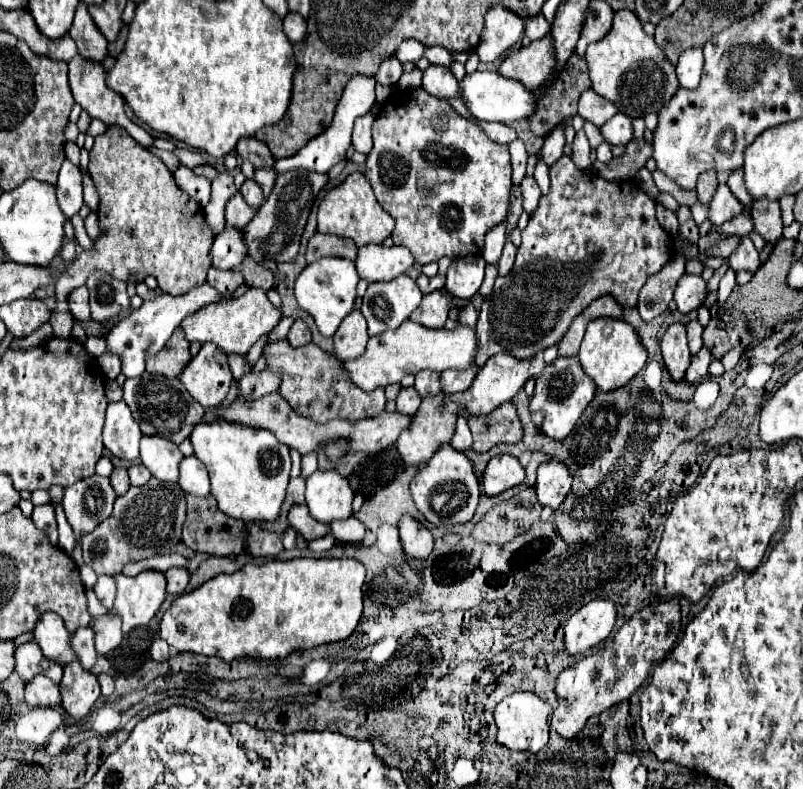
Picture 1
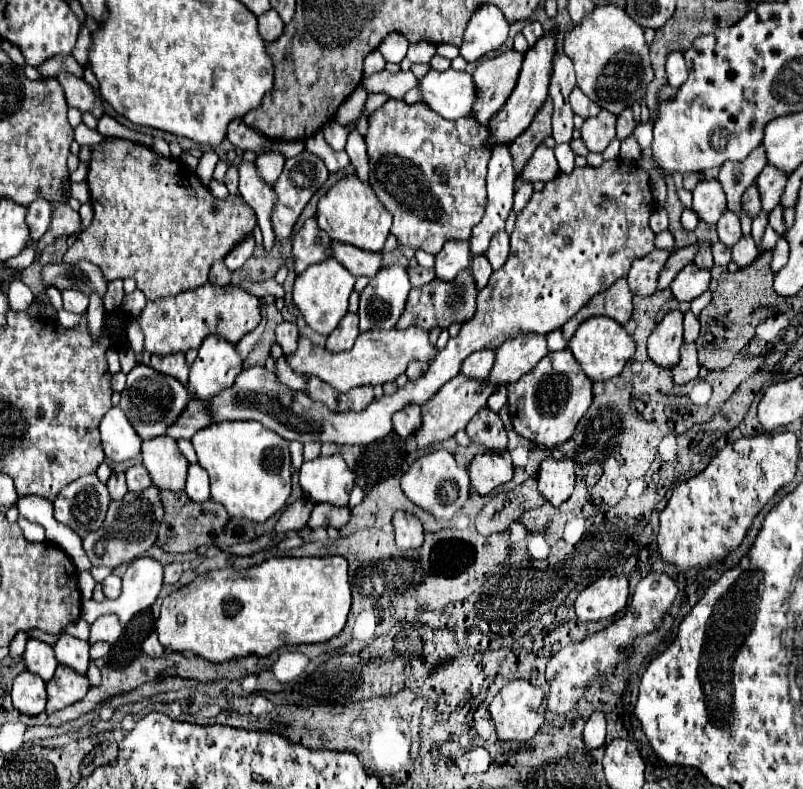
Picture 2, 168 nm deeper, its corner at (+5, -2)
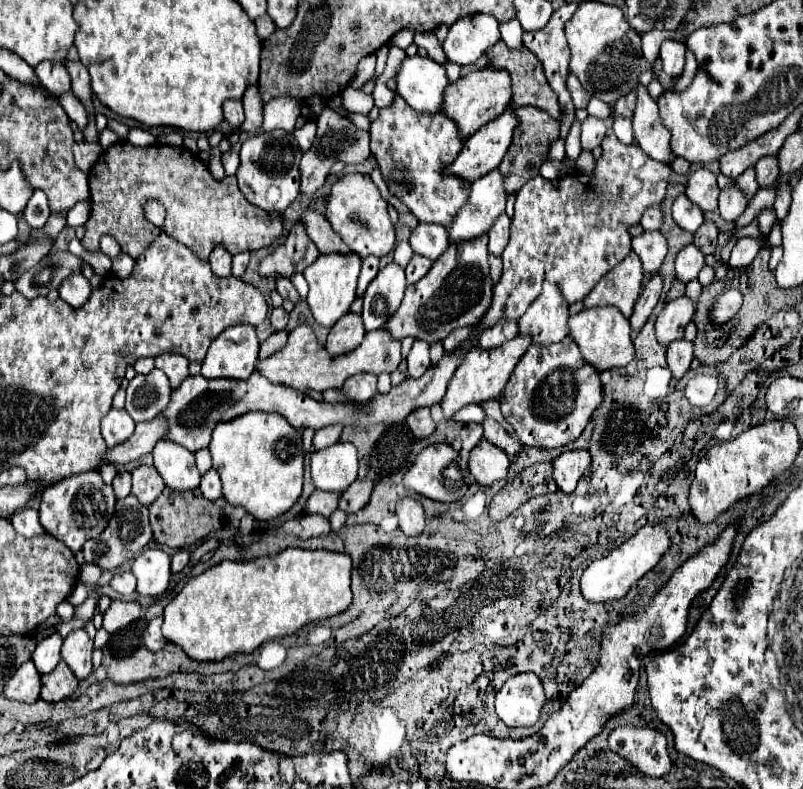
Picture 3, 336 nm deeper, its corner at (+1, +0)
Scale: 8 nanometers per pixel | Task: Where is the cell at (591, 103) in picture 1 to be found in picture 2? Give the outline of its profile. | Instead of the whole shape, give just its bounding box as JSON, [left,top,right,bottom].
[570,86,600,118]

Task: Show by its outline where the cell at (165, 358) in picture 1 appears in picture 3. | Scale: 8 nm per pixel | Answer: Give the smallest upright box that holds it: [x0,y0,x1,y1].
[156,354,190,388]

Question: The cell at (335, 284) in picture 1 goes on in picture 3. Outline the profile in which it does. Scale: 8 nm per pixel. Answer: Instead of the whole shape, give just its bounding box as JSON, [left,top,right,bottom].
[302,254,362,328]

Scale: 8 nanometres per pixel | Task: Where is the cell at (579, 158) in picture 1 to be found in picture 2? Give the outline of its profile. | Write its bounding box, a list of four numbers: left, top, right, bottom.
[582,110,616,152]

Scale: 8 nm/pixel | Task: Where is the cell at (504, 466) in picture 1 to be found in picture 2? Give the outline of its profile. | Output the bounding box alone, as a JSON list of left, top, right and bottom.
[468,452,514,494]

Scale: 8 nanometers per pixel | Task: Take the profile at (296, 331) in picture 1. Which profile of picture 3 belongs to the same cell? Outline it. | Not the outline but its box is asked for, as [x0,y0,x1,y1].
[270,308,288,330]

